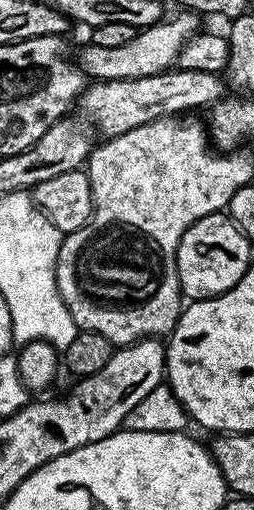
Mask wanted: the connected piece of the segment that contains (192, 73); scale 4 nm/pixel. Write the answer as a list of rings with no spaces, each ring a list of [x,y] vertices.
[[[169,69],[159,75],[142,76],[137,79],[93,82],[85,86],[78,100],[78,111],[80,107],[81,113],[85,115],[83,118],[93,128],[96,126],[101,131],[101,136],[111,137],[126,133],[130,129],[138,129],[138,125],[146,125],[155,119],[196,113],[192,111],[198,110],[199,107],[211,109],[214,104],[225,98],[224,87],[226,88],[225,80],[214,71]]]

